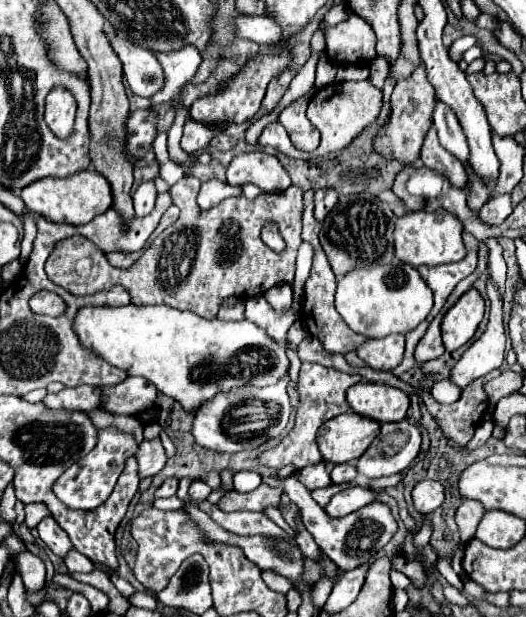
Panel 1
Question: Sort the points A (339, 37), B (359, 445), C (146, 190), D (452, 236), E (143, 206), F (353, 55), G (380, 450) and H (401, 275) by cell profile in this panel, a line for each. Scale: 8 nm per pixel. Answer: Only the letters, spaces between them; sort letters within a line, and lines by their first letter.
A F
B
C E
D
G
H

